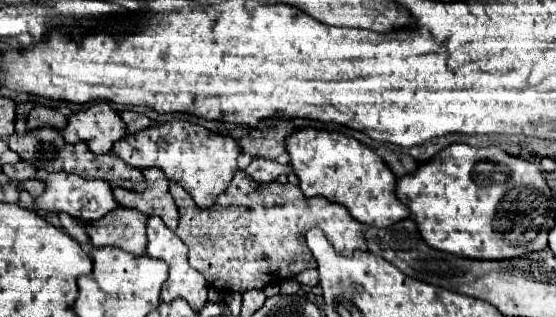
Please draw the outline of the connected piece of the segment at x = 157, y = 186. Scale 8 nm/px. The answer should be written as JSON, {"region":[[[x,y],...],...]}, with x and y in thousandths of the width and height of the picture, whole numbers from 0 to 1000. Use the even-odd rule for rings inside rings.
{"region":[[[282,527],[257,533],[257,552],[264,571],[264,590],[254,609],[239,609],[239,603],[228,603],[218,590],[203,596],[210,640],[221,653],[250,659],[264,685],[286,678],[304,722],[315,722],[322,672],[318,672],[318,653],[315,653],[308,609],[304,609],[304,565]]]}

